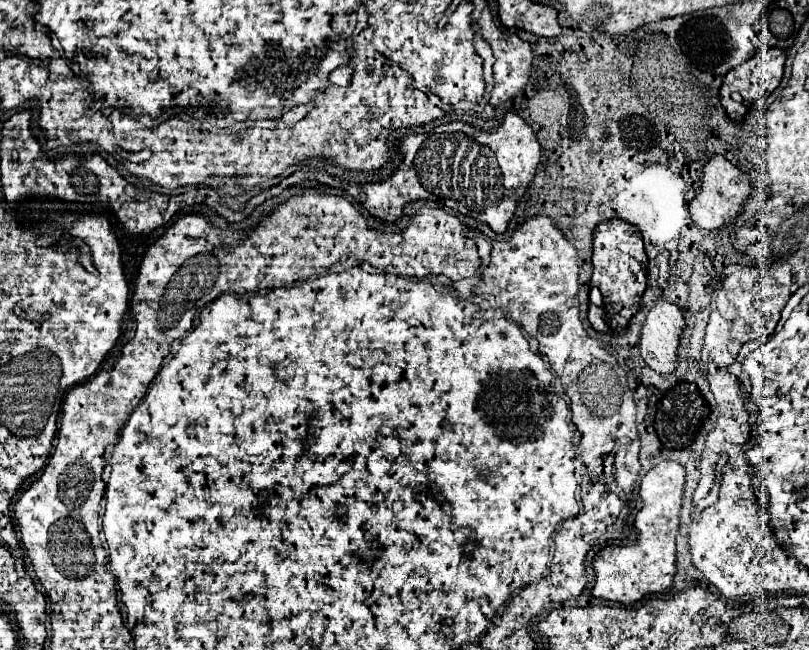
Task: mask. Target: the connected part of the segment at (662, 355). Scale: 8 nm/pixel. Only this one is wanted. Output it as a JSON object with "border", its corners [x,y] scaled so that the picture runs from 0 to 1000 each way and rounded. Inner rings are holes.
{"border":[[[815,462],[800,486],[792,511],[792,548],[800,563],[815,575],[829,575],[837,560],[839,520],[849,495],[842,477],[822,462]]]}

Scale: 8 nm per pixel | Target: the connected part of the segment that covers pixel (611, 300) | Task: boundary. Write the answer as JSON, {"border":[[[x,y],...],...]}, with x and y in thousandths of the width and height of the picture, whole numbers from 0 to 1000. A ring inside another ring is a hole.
{"border":[[[753,338],[738,348],[733,369],[731,440],[740,443],[745,452],[745,468],[738,474],[738,480],[755,492],[755,505],[760,505],[760,511],[773,508],[780,486],[790,480],[792,455],[800,446],[800,391],[792,357],[785,348],[770,338]]]}

